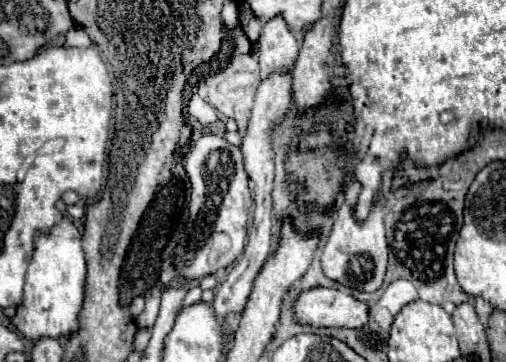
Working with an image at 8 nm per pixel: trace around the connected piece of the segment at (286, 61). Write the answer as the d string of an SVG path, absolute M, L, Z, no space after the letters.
M274 16L264 24L256 52L262 78L266 78L272 70L280 70L280 66L292 66L296 62L298 40L282 16Z

